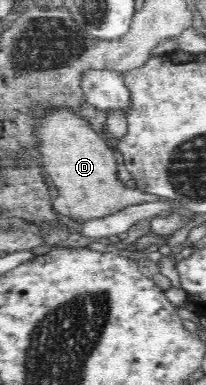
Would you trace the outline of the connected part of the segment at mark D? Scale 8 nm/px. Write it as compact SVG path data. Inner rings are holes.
M57 109L47 113L43 120L42 127L38 130L38 136L41 138L39 148L43 156L44 169L58 190L58 196L53 200L53 207L59 215L75 219L76 223L85 223L87 220L110 216L129 206L159 201L158 195L143 193L135 188L126 188L125 183L117 178L117 161L113 156L113 150L89 125L88 120L80 116L79 111Z

